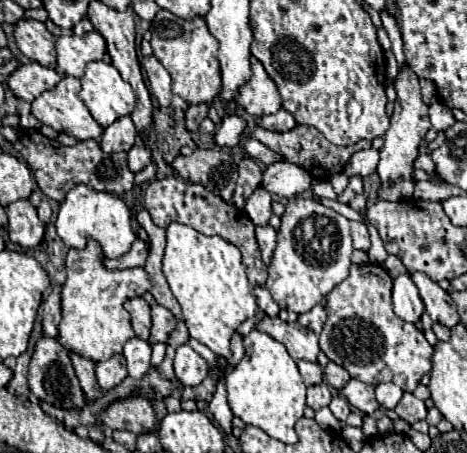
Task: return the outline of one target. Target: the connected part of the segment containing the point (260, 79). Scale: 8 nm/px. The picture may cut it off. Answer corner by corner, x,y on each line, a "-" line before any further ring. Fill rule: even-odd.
251,58
251,68
253,68
253,76
245,86
239,88
239,96
235,102
255,116
279,112
283,100
275,82
269,78
269,74
265,72
259,60

